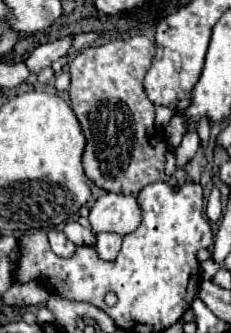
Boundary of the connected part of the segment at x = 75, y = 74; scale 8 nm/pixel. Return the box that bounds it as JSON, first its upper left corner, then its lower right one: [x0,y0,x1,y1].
[69,35,169,195]

